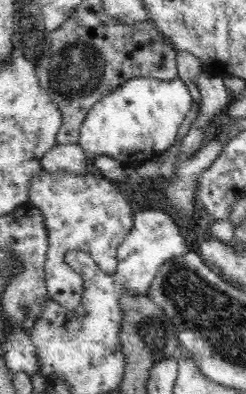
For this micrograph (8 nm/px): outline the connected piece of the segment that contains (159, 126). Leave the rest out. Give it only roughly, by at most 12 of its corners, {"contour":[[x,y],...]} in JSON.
{"contour":[[179,76],[127,80],[80,127],[91,161],[137,168],[174,144],[192,103]]}

